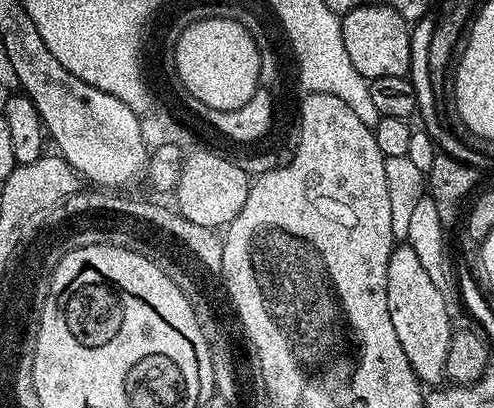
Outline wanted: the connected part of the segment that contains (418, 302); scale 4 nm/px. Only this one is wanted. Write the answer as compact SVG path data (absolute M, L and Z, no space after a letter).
M394 247L387 262L387 310L391 314L391 326L395 326L399 346L403 346L403 354L407 354L411 370L415 370L417 379L425 386L437 386L445 380L447 346L451 346L455 331L455 325L449 321L449 304L441 288L442 285L423 270L423 262L419 262L413 248Z

